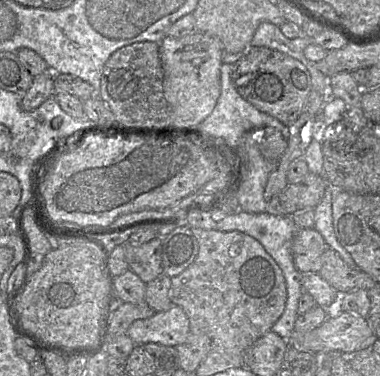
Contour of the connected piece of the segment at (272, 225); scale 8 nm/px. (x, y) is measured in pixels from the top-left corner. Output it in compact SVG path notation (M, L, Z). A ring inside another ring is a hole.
M239 210L236 213L230 213L228 215L218 215L217 216L217 226L216 229L221 232L230 232L230 231L240 231L242 233L248 234L253 238L257 239L265 248L265 250L272 256L272 258L276 261L278 266L283 272L285 282L286 282L286 289L287 289L287 300L283 314L281 317L274 323L272 326L271 331L278 334L280 337L290 340L294 333L294 324L297 318L297 307L298 302L301 296L304 293L304 289L302 287L301 278L302 275L297 268L295 267L293 256L291 253L291 244L295 233L298 229L311 229L311 228L298 228L297 225L294 223L292 218L289 215L272 215L267 212L262 213L249 213L243 210Z

